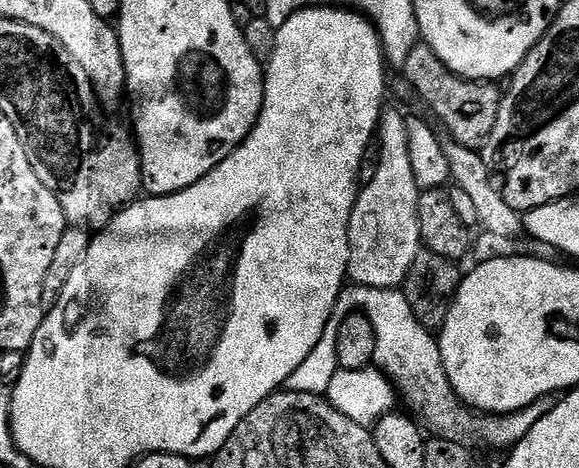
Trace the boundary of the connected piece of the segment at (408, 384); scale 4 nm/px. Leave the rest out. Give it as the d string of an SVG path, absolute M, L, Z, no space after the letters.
M346 285L333 310L333 317L340 320L358 312L366 314L375 328L376 369L393 383L396 393L405 397L407 405L418 410L416 413L423 419L424 429L430 435L446 438L461 446L482 446L485 450L505 452L517 446L523 436L527 436L527 432L531 432L531 428L535 428L535 424L539 424L539 420L543 420L543 416L551 412L551 408L561 403L560 393L548 394L539 396L539 400L527 404L527 408L519 408L510 414L478 416L451 388L449 377L443 368L440 341L426 326L419 324L419 320L415 320L415 312L411 312L411 304L407 304L407 296L400 289Z

